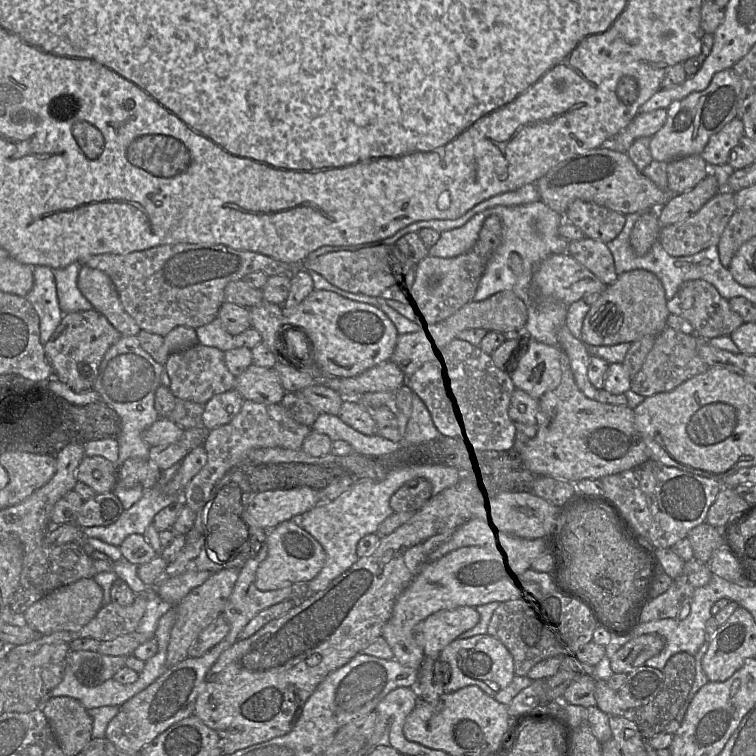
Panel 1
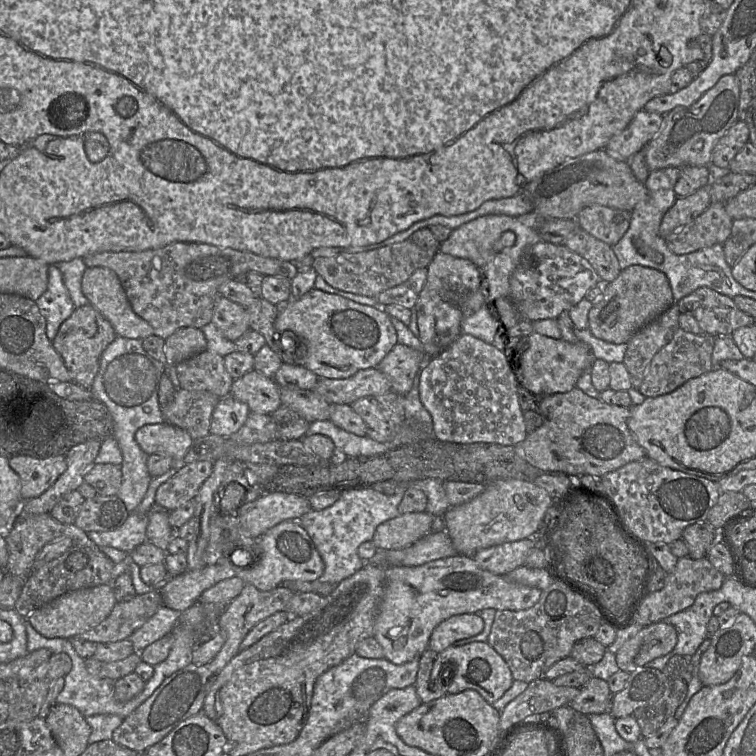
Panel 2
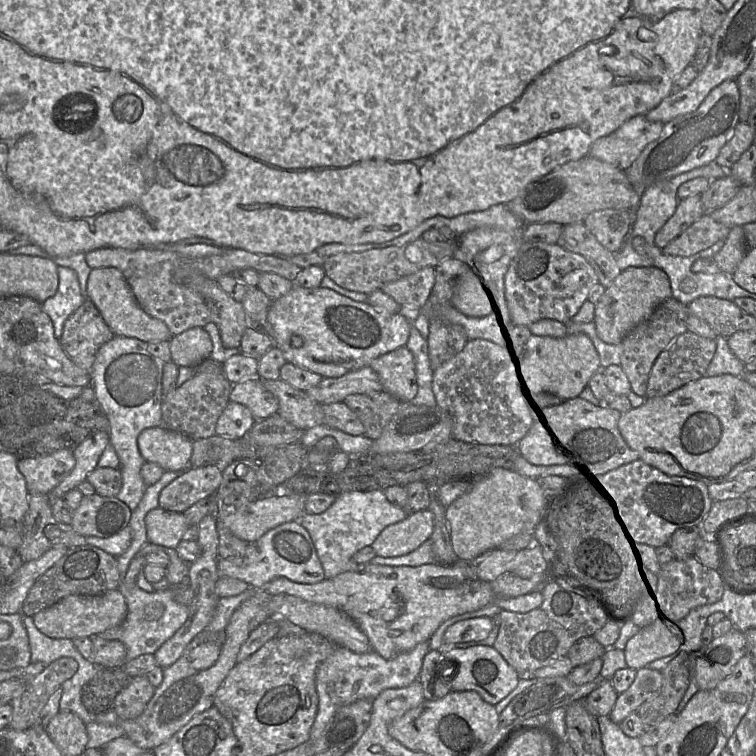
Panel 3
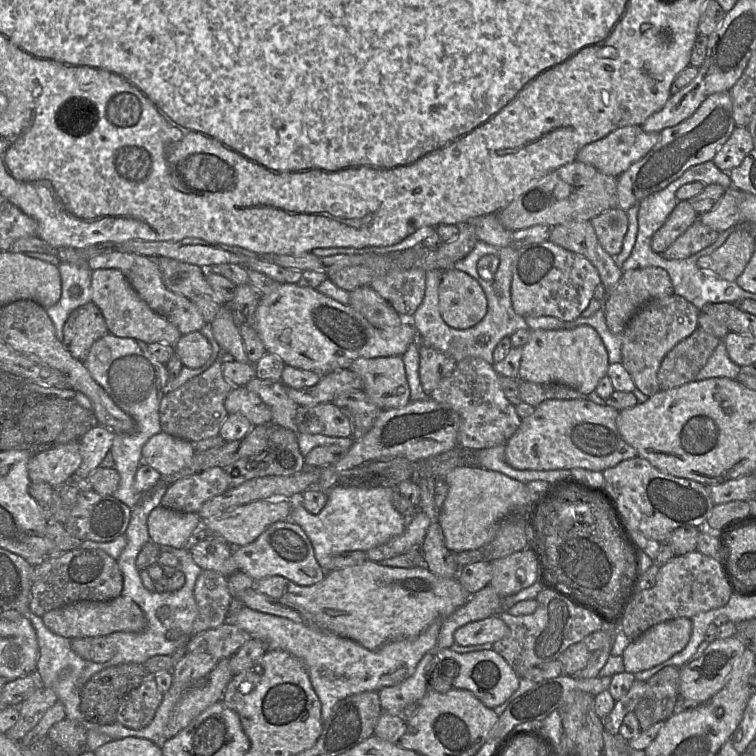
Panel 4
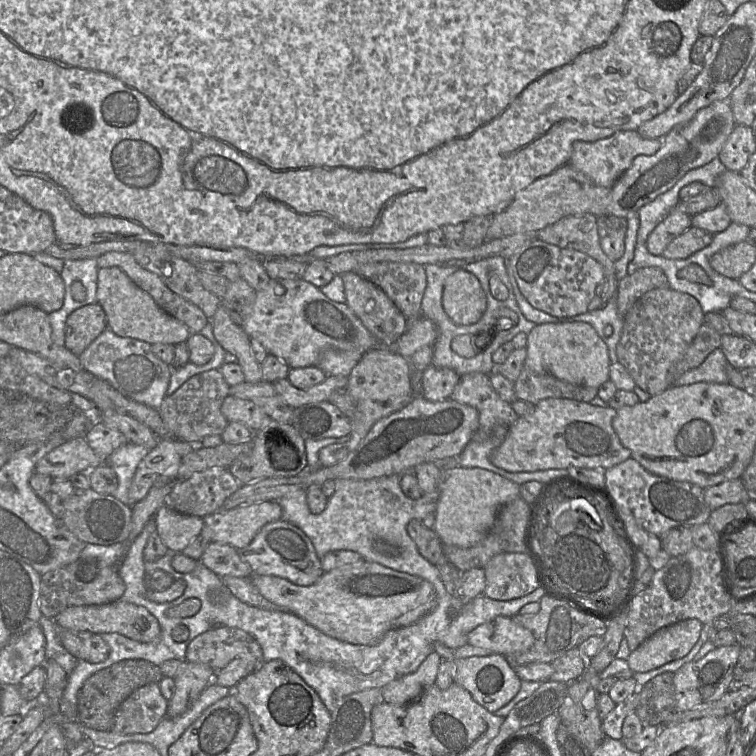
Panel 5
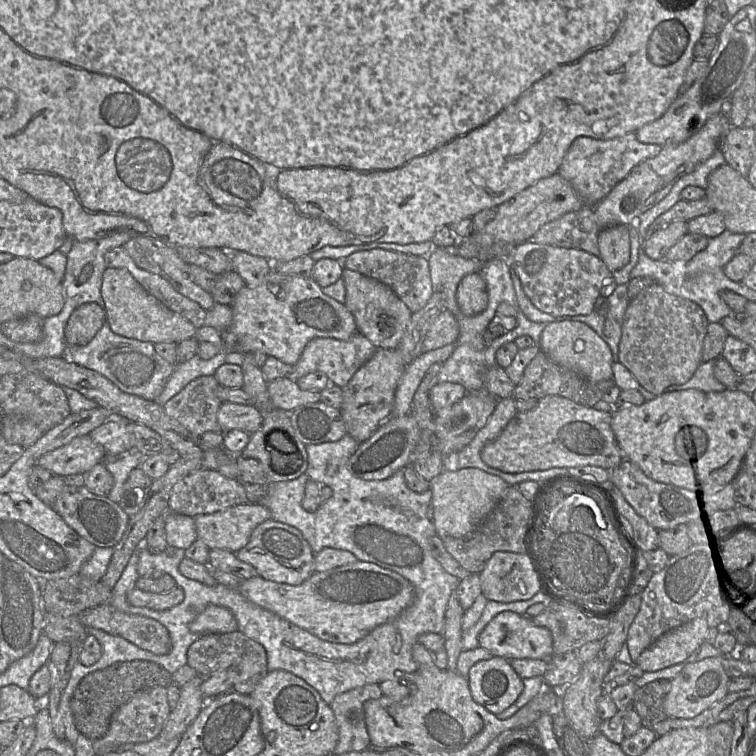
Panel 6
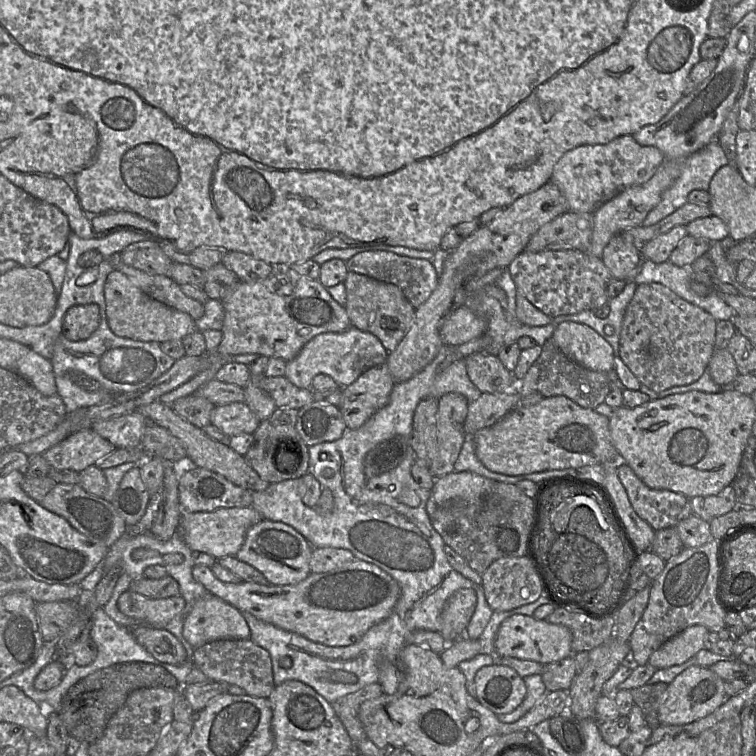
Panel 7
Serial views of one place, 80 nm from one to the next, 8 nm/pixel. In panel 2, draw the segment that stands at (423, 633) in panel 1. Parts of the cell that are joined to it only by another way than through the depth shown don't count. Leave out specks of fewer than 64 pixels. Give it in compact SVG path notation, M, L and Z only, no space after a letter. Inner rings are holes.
M459 614L439 623L431 633L428 649L440 653L458 640L479 634L484 622L477 614Z

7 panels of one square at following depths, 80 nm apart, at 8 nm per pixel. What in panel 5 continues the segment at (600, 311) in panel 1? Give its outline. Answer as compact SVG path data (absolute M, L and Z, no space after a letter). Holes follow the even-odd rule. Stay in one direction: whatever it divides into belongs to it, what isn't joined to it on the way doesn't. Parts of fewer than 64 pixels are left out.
M640 268L633 274L627 274L617 284L617 308L619 313L624 316L643 294L656 288L669 288L668 279L660 268Z

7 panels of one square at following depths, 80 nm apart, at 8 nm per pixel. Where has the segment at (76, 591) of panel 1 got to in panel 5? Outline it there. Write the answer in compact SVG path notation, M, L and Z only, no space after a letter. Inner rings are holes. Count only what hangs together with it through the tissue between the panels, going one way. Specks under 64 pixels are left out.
M122 600L102 605L85 605L68 607L57 614L53 621L58 628L76 631L89 631L94 634L118 633L139 642L153 642L160 636L157 619L144 607Z

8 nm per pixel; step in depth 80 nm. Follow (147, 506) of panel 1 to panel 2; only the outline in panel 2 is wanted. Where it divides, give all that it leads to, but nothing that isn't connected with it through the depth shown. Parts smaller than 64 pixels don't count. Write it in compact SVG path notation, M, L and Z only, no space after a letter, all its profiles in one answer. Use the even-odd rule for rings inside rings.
M131 512L125 522L115 530L106 532L90 531L86 533L88 538L98 547L109 546L129 553L138 545L147 541L147 525L148 515Z

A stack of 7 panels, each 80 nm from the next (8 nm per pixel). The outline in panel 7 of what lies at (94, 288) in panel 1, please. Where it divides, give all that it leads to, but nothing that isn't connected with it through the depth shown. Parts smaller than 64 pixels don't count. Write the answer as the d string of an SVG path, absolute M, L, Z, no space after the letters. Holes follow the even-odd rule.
M113 270L107 276L104 297L108 325L117 336L162 343L169 340L182 340L197 330L195 320L189 314L149 297L119 270Z

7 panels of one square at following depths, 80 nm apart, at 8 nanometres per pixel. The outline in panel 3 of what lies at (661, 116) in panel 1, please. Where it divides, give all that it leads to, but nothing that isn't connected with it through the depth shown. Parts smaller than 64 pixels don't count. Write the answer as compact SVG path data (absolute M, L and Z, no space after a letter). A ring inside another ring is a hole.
M636 115L611 134L596 140L588 155L626 171L642 150L659 138L664 123Z

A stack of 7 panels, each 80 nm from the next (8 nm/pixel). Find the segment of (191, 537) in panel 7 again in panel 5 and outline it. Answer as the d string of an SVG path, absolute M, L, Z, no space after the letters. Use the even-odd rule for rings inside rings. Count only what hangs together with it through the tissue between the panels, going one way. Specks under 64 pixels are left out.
M264 501L230 510L219 510L203 517L201 535L209 542L229 544L237 550L246 547L267 523L282 518L277 501Z

